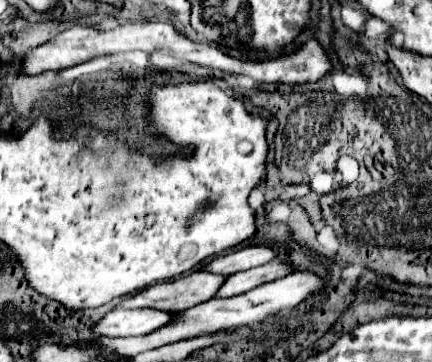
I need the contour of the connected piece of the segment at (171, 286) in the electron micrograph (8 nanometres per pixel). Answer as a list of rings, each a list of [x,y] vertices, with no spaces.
[[[193,272],[181,278],[153,284],[135,296],[127,296],[119,302],[121,308],[163,308],[165,312],[193,308],[215,296],[225,276],[209,272]]]

